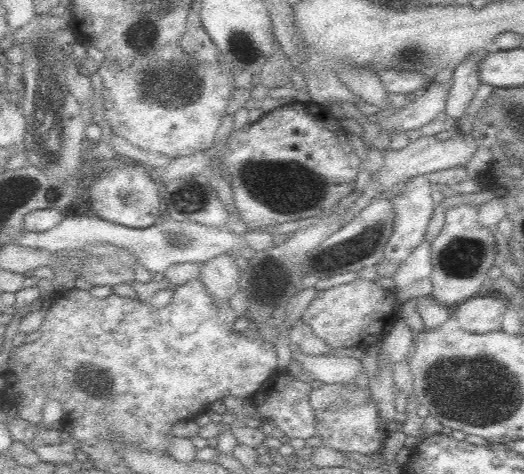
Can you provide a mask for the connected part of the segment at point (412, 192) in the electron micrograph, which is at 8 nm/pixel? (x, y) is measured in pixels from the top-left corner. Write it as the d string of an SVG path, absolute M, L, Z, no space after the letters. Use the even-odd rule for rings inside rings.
M418 174L406 181L401 189L391 197L391 203L395 212L394 232L383 251L385 273L399 267L412 254L412 250L424 242L425 232L436 205L432 196L432 186L424 174Z

